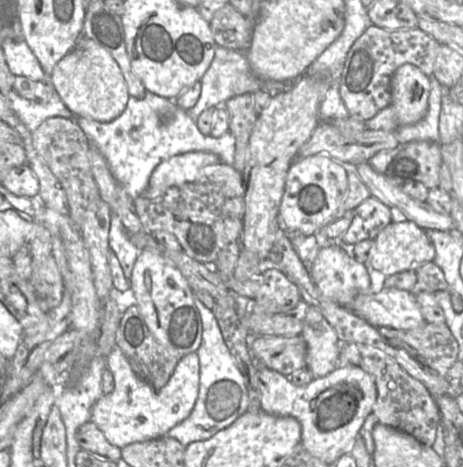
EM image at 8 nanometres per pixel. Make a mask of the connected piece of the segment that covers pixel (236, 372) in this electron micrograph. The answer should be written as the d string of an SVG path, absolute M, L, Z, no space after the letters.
M195 296L194 303L199 311L202 324L201 343L195 352L199 359L199 392L190 415L166 434L184 446L211 438L243 415L249 404L243 376L224 342L212 310Z

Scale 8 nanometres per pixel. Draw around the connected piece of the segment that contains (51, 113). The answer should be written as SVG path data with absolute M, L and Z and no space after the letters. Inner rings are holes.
M12 89L9 92L8 97L13 111L31 133L46 119L51 117L73 119L75 122L78 118L78 116L69 110L62 100L60 102L51 102L49 104L38 104L22 98Z

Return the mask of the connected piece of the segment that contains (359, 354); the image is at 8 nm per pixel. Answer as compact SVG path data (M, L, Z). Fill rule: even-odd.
M342 341L337 367L347 366L358 366L373 377L377 399L371 414L377 417L379 424L404 431L426 446L433 445L440 422L440 412L435 398L423 383L409 375L385 352L363 344Z

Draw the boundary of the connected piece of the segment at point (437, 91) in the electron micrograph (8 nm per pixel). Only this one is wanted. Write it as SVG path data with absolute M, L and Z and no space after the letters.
M432 76L430 77L431 90L428 99L428 110L425 117L419 122L396 129L396 138L399 144L413 141L439 141L439 115L442 108L443 86Z

